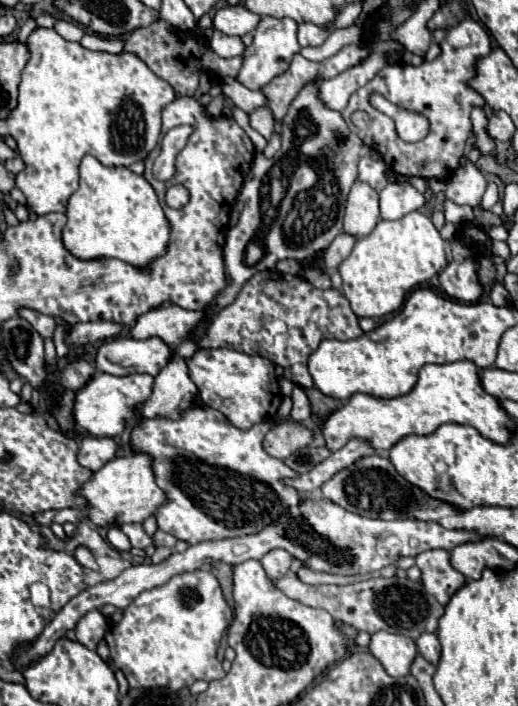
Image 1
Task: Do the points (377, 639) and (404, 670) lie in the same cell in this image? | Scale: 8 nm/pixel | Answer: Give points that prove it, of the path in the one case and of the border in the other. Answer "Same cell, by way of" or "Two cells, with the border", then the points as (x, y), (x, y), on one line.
Same cell, by way of (401, 668)

